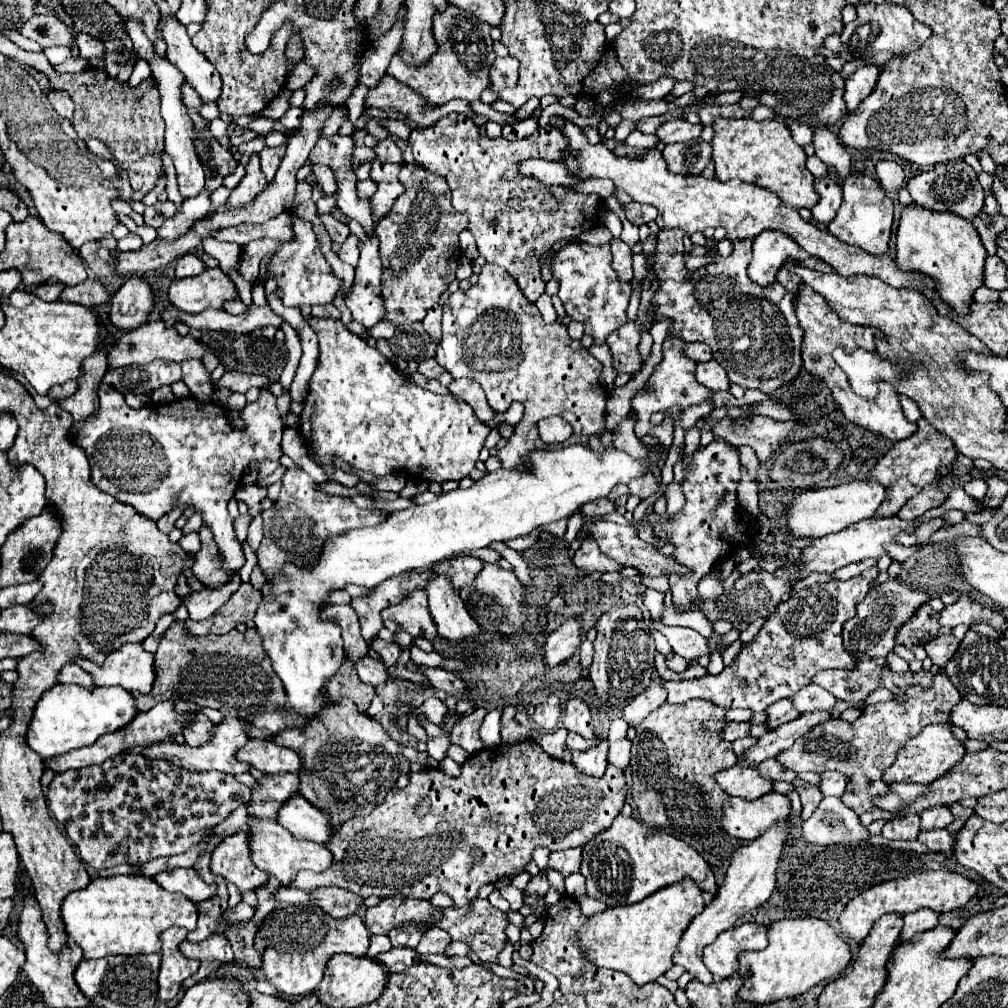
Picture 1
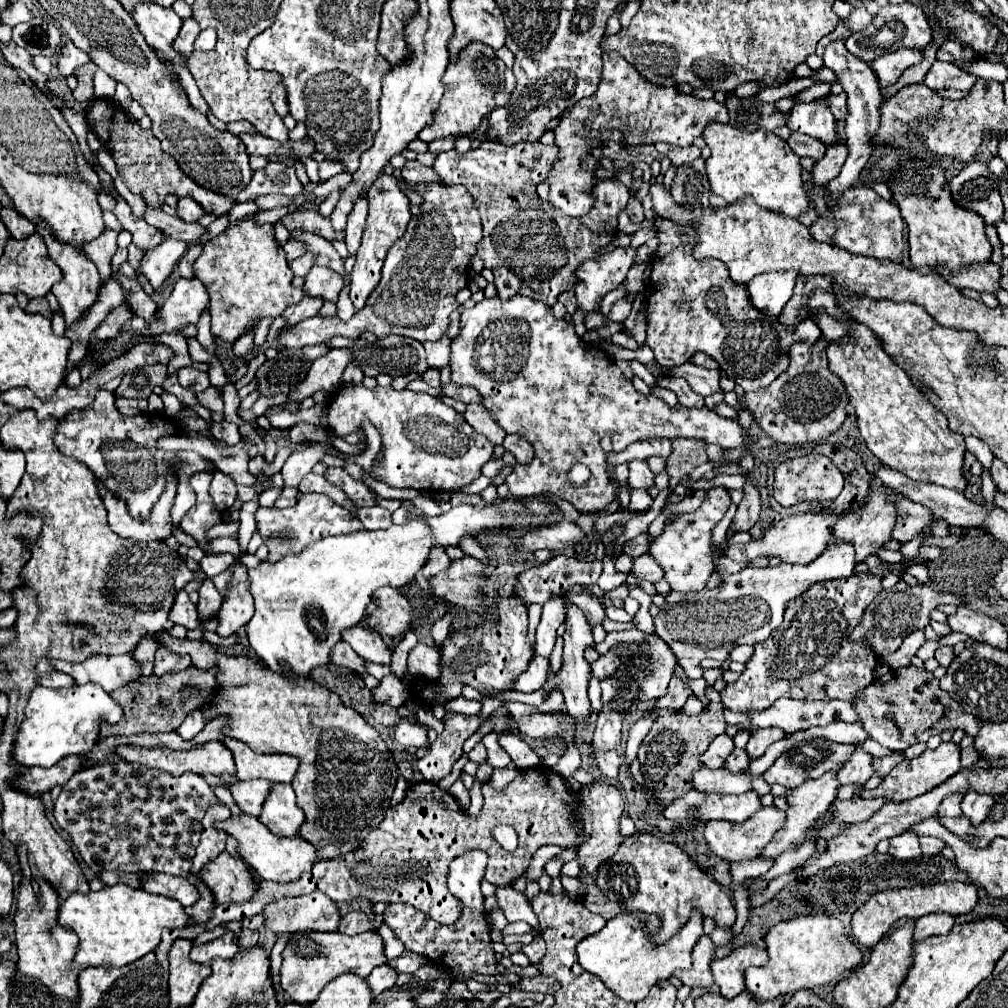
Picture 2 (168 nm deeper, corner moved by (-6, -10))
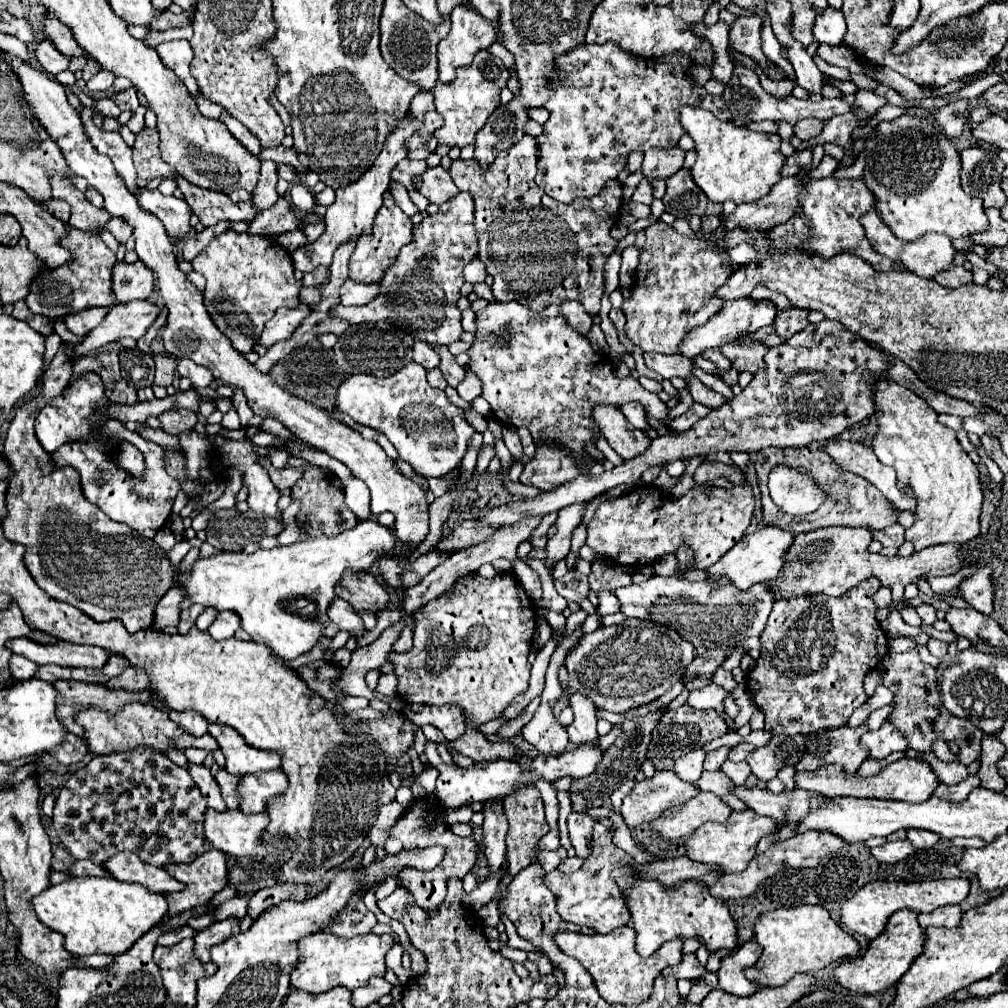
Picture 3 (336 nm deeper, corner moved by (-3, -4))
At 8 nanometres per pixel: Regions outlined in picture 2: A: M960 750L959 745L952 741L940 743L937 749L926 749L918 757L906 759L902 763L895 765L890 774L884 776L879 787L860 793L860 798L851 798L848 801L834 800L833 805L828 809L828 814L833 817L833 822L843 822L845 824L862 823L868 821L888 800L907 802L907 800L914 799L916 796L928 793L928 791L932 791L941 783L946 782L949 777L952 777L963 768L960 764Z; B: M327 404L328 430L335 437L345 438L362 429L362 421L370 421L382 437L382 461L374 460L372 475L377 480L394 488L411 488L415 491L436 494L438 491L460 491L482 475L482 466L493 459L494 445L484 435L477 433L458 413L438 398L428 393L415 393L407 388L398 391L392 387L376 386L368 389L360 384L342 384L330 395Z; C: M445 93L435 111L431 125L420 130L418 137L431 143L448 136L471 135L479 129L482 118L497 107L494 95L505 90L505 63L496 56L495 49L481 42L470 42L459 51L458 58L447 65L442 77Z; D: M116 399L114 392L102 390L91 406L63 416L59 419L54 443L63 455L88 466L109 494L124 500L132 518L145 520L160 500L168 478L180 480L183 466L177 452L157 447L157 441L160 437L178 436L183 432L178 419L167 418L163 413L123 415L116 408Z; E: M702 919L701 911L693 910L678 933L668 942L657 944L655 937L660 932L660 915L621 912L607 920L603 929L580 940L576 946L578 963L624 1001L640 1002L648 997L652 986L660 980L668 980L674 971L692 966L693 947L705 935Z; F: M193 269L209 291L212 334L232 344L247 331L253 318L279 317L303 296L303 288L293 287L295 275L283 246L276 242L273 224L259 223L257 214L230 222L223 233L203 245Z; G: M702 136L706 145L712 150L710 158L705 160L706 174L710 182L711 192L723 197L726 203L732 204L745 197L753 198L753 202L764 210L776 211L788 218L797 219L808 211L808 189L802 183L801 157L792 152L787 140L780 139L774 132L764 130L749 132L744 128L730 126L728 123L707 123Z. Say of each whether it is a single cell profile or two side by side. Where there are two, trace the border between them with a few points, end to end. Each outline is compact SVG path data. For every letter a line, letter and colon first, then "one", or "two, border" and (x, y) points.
A: two, border (860, 798), (863, 796), (865, 798), (886, 797), (888, 799)
B: one
C: one
D: one
E: one
F: one
G: one

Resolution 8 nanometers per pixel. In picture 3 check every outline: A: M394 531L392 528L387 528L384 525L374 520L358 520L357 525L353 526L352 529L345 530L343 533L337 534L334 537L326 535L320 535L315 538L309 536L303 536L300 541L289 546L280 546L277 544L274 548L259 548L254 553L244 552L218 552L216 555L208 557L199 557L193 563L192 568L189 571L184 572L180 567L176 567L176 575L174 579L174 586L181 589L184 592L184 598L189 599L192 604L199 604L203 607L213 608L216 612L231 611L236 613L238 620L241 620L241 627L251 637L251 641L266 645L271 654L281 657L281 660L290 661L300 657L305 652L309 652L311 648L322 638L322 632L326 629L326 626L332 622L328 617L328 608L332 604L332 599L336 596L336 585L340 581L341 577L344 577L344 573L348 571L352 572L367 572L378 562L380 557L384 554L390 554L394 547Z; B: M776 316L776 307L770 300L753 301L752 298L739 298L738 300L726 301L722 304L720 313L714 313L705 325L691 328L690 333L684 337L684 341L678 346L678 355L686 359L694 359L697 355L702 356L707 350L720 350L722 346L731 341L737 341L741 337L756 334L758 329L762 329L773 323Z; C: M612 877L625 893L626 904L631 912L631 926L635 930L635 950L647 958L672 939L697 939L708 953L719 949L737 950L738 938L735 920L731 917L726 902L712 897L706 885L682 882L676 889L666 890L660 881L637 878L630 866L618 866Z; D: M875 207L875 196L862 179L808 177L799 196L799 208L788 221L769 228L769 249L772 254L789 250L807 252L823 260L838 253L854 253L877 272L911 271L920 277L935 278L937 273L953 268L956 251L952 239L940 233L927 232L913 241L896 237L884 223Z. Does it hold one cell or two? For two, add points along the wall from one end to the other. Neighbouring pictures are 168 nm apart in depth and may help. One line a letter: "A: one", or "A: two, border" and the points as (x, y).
A: one
B: one
C: one
D: two, border (873, 208), (871, 207), (859, 219), (864, 237), (881, 255), (901, 263), (906, 269)

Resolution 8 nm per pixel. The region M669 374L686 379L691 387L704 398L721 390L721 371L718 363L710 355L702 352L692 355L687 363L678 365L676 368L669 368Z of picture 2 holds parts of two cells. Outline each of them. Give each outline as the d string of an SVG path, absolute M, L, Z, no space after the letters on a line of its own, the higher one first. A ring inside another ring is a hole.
M702 352L692 355L691 359L689 359L689 363L706 369L719 369L718 363L716 363L716 361L714 361L710 355L705 355Z
M687 362L678 365L676 368L669 368L669 374L686 379L691 387L697 390L698 394L704 398L712 396L721 390L721 371L719 369L706 369Z

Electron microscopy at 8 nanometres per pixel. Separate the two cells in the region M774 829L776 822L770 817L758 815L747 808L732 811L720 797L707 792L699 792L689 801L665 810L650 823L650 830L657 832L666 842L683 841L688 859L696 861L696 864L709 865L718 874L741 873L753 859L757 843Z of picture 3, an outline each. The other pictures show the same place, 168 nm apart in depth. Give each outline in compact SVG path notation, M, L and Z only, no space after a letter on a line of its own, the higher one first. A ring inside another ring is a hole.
M699 792L685 803L665 810L651 821L650 830L666 842L686 840L701 824L720 822L729 818L732 809L714 793Z
M751 809L732 811L724 823L708 822L701 824L683 841L685 856L696 864L711 866L719 874L741 873L753 859L755 847L762 837L770 835L776 829L776 822L770 817L758 815Z

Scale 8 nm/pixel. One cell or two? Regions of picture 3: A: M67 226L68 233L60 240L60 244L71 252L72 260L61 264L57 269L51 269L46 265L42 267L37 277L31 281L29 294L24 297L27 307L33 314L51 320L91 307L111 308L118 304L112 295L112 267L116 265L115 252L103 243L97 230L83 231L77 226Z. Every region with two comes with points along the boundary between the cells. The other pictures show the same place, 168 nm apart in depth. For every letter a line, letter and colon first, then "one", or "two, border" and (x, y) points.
A: one

